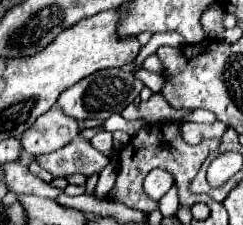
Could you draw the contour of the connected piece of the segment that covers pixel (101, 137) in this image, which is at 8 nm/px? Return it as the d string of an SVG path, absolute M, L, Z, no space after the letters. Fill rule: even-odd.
M109 131L98 132L92 139L91 143L98 151L105 155L110 155L113 151L113 137Z

